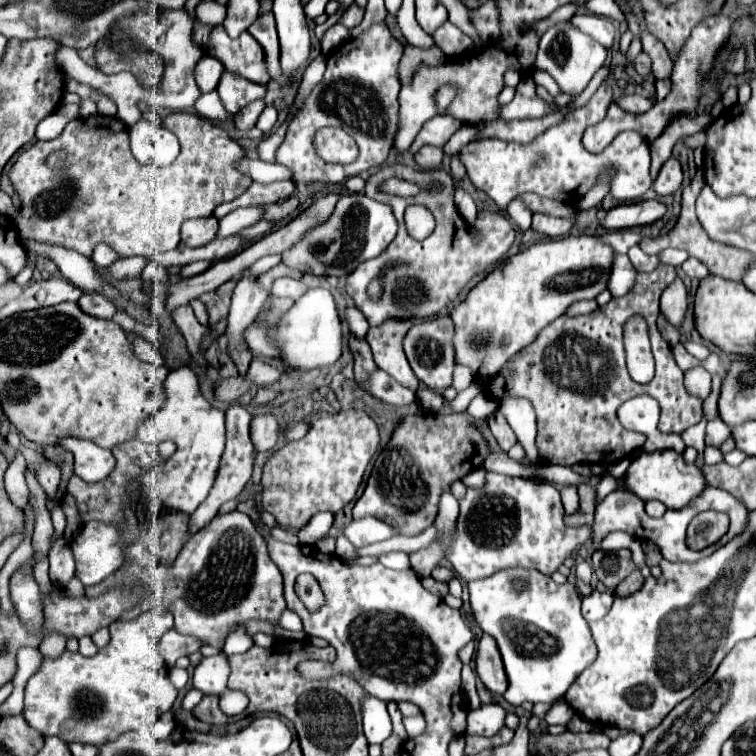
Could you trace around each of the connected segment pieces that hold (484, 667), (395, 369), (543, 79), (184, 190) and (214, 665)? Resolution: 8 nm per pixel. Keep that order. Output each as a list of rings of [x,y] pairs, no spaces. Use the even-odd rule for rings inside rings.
[[[482,634],[478,652],[476,652],[476,672],[484,686],[494,694],[504,694],[508,688],[508,678],[504,672],[502,656],[498,652],[496,640],[488,634]]]
[[[388,318],[380,326],[372,326],[366,334],[366,340],[372,348],[376,366],[388,372],[402,386],[416,390],[418,378],[412,374],[412,368],[408,366],[408,360],[402,348],[402,338],[410,326],[412,326],[412,320],[404,322],[404,320]]]
[[[540,70],[540,72],[534,72],[534,76],[532,76],[532,78],[534,78],[534,82],[536,82],[536,84],[544,86],[544,88],[546,88],[546,90],[548,90],[552,96],[560,94],[560,88],[558,88],[558,84],[554,82],[554,78],[552,78],[548,72],[542,72],[542,70]]]
[[[174,112],[164,118],[164,128],[174,132],[180,140],[180,154],[176,162],[164,168],[138,164],[130,152],[126,126],[118,118],[102,114],[72,120],[58,138],[36,142],[32,148],[24,150],[8,174],[14,190],[22,200],[22,208],[16,216],[20,236],[36,238],[48,244],[60,244],[84,256],[92,256],[92,248],[98,242],[106,242],[122,258],[152,258],[178,246],[180,226],[184,220],[212,216],[218,204],[238,198],[252,184],[250,178],[234,170],[234,162],[244,158],[244,152],[240,152],[238,144],[219,125],[190,112]]]
[[[224,652],[210,658],[202,658],[192,676],[194,688],[202,692],[218,692],[218,688],[226,688],[228,674],[230,674],[230,664]]]

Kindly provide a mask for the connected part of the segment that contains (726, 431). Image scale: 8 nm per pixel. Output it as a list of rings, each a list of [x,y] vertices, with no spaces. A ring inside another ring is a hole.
[[[720,418],[708,422],[708,426],[706,426],[706,438],[704,438],[706,446],[720,448],[722,442],[728,440],[728,438],[730,438],[730,428]]]

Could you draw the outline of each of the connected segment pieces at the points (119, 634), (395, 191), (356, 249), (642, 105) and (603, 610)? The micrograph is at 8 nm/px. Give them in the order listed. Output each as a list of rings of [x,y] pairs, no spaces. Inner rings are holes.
[[[152,608],[148,612],[142,612],[134,620],[116,620],[116,622],[112,622],[110,624],[110,642],[108,642],[108,646],[102,648],[102,650],[98,650],[90,658],[88,656],[82,656],[80,652],[70,652],[70,650],[64,650],[58,658],[42,658],[42,664],[40,664],[38,672],[26,684],[26,696],[24,696],[24,718],[26,718],[26,722],[34,730],[38,730],[42,736],[58,736],[66,744],[70,744],[70,742],[82,742],[82,744],[92,744],[92,746],[100,748],[104,742],[112,742],[118,736],[122,736],[124,732],[128,732],[128,730],[138,730],[140,724],[146,724],[146,722],[156,720],[160,714],[164,714],[164,712],[168,712],[172,708],[172,704],[174,704],[174,700],[178,696],[178,690],[174,688],[174,684],[168,678],[168,666],[166,666],[166,662],[162,660],[162,656],[158,652],[158,640],[168,630],[172,630],[172,614],[166,608]]]
[[[392,177],[385,180],[381,186],[381,190],[388,194],[397,196],[416,196],[420,192],[420,188],[408,180]]]
[[[366,194],[342,196],[328,222],[312,228],[296,246],[282,254],[282,260],[304,274],[342,276],[350,274],[360,262],[378,256],[396,236],[398,224],[388,204],[368,198]]]
[[[634,94],[634,96],[620,96],[620,98],[616,98],[616,104],[618,104],[622,110],[632,112],[632,114],[646,112],[646,110],[652,106],[652,102],[650,102],[648,98],[638,96],[638,94]]]
[[[594,590],[591,595],[582,599],[582,615],[588,623],[599,620],[608,613],[613,602],[611,593]]]

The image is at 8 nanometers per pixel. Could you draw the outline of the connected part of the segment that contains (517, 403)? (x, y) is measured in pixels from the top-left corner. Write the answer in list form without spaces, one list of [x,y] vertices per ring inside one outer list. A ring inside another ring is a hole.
[[[504,398],[500,402],[500,412],[504,414],[504,418],[508,420],[508,424],[516,432],[518,442],[522,444],[522,448],[526,452],[526,458],[528,460],[536,460],[538,458],[538,450],[534,446],[534,438],[536,438],[536,416],[534,416],[532,404],[528,404],[528,400]]]

